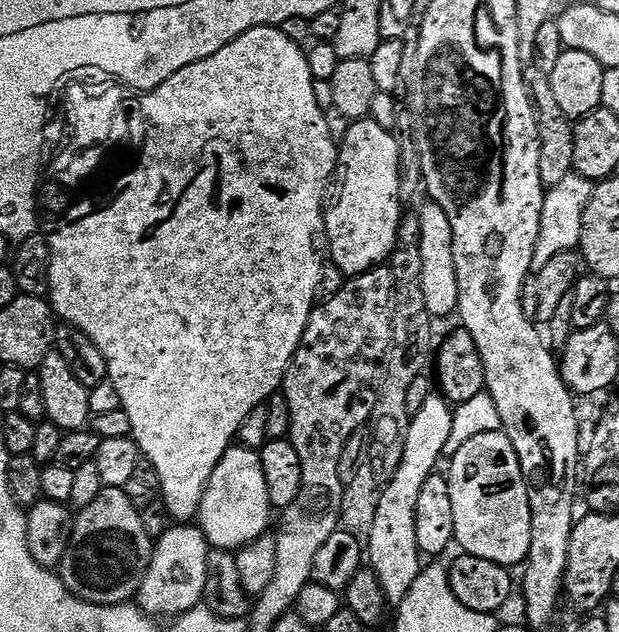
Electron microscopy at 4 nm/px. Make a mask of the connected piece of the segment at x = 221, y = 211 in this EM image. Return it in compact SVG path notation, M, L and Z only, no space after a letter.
M256 26L254 30L247 31L231 44L227 44L215 56L207 56L207 60L199 60L199 64L191 64L187 68L176 70L175 76L171 76L171 80L159 84L159 88L154 90L134 92L122 85L117 90L105 90L105 94L97 94L97 90L89 90L89 94L69 94L69 118L73 118L73 130L69 130L69 146L65 146L65 150L61 150L61 158L57 158L57 162L46 161L41 172L41 180L37 187L37 208L40 225L43 227L45 237L49 239L49 247L51 248L51 284L47 295L48 301L52 305L54 315L64 325L79 328L79 332L91 336L91 340L103 352L109 369L108 381L115 384L115 388L119 392L121 409L125 410L127 417L131 419L131 437L137 443L144 458L155 466L161 486L161 497L165 500L165 507L170 519L177 524L189 524L198 517L205 489L211 480L211 472L215 472L219 460L223 460L229 447L234 445L235 439L241 433L243 420L247 420L247 416L254 408L266 405L269 397L282 389L287 368L303 340L303 332L307 328L309 318L313 315L313 307L318 301L316 289L323 258L317 255L317 238L319 242L323 234L327 191L330 189L333 175L337 172L339 144L331 136L331 128L327 128L327 114L324 109L321 111L321 106L317 103L316 88L318 89L311 76L306 51L302 47L296 46L291 40L287 40L287 36L283 36L280 28Z

